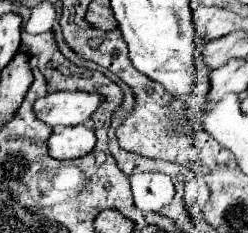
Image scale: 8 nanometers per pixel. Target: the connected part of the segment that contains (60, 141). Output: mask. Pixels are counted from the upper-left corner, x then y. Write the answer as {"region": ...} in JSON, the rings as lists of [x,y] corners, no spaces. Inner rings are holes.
{"region":[[[70,126],[70,128],[62,128],[60,132],[52,132],[46,144],[52,158],[70,160],[70,158],[86,156],[94,148],[96,136],[92,128]]]}

